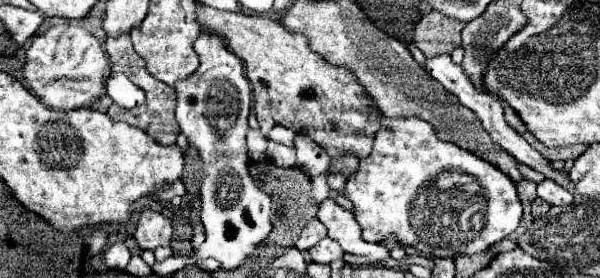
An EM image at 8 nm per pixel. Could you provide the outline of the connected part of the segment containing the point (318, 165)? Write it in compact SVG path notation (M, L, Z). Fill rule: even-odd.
M306 135L296 137L296 167L300 171L304 171L308 177L316 177L320 173L326 173L328 161L330 161L328 153L320 151L310 137Z

